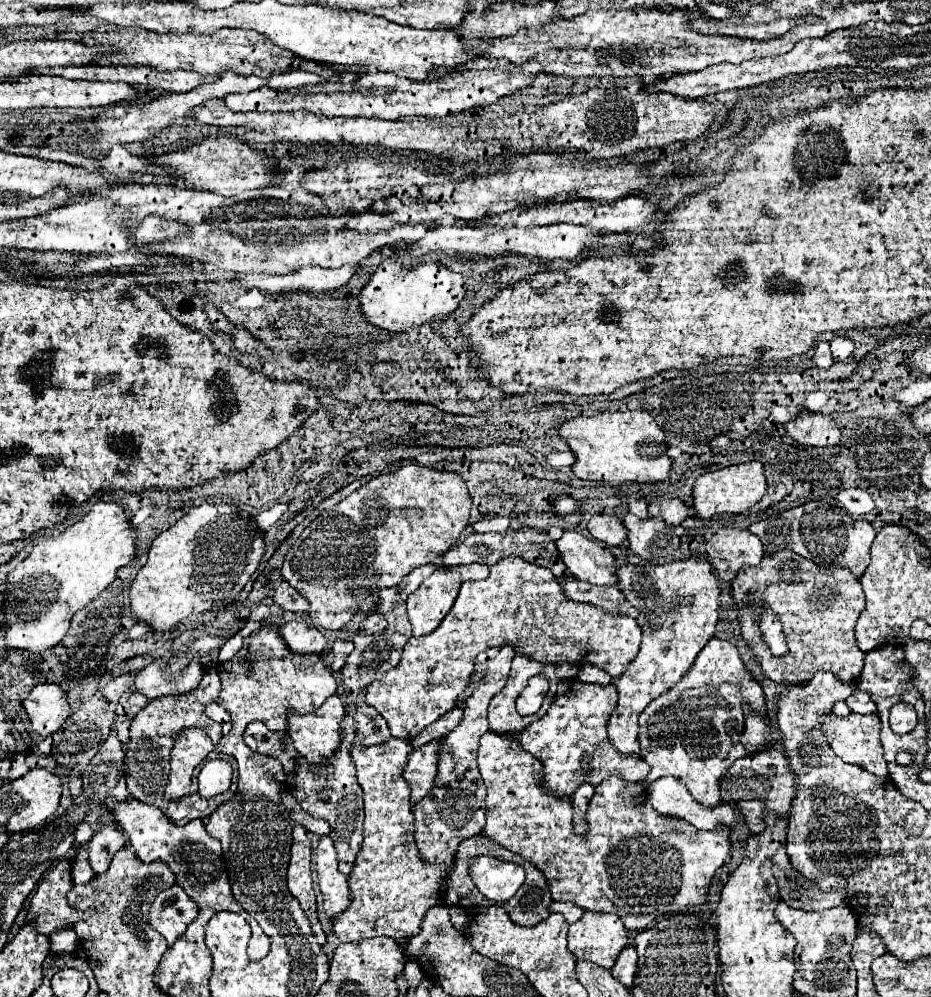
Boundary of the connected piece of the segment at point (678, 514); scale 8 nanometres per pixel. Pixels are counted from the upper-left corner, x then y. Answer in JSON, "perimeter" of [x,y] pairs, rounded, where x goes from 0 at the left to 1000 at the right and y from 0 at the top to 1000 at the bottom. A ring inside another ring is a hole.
{"perimeter":[[[729,501],[706,503],[706,505],[697,507],[697,517],[699,519],[710,519],[716,527],[731,527],[740,519],[740,511]]]}

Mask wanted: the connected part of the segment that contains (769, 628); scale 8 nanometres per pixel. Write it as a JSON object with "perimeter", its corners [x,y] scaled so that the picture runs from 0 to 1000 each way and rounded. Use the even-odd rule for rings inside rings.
{"perimeter":[[[822,613],[817,617],[817,635],[820,635],[820,641],[826,647],[830,657],[843,657],[845,655],[845,647],[841,641],[841,633],[837,629],[837,621],[832,621],[832,617],[826,613]]]}

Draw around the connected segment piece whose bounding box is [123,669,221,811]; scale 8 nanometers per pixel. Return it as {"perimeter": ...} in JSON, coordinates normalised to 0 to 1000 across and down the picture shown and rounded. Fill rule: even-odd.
{"perimeter":[[[227,671],[216,681],[214,689],[209,693],[205,693],[205,697],[166,701],[141,721],[141,735],[139,735],[141,743],[139,743],[139,749],[134,755],[134,763],[132,763],[132,767],[134,767],[132,775],[134,775],[134,783],[136,783],[136,791],[141,795],[141,799],[145,799],[151,805],[166,807],[173,813],[179,813],[182,805],[175,803],[175,793],[177,793],[179,779],[182,779],[184,749],[188,747],[194,733],[203,731],[203,729],[218,731],[227,739],[229,747],[235,745],[237,727],[227,723],[218,713],[224,705],[231,705],[235,701],[235,695],[237,695],[237,683],[233,677],[233,671]]]}

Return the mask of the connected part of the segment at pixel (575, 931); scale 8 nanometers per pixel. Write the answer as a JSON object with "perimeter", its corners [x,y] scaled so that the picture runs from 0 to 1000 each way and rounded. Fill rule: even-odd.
{"perimeter":[[[626,914],[626,920],[611,928],[611,954],[620,964],[635,964],[656,972],[665,954],[676,946],[676,936],[665,918]]]}

